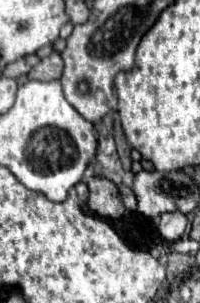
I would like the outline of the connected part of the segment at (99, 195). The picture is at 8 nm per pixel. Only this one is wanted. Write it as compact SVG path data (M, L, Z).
M103 176L89 178L89 208L101 218L121 218L125 206L119 196L119 186Z

